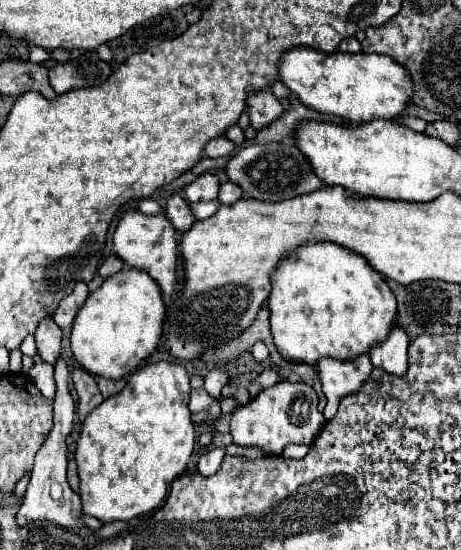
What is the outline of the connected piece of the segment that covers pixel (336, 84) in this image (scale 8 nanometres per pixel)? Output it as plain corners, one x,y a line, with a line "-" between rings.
299,46
283,54
279,78
305,106
321,114
343,118
355,126
371,122
373,118
399,120
405,116
405,110
413,98
409,74
393,58
379,54
323,54
319,50

